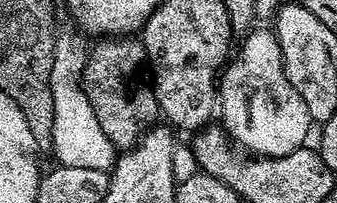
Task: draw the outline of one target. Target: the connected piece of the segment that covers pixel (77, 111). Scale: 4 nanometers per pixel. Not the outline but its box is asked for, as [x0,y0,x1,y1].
[49,36,115,172]

